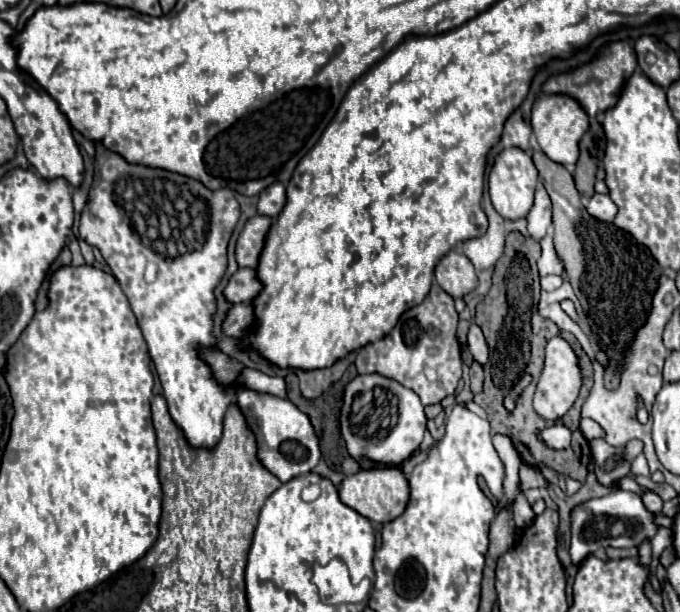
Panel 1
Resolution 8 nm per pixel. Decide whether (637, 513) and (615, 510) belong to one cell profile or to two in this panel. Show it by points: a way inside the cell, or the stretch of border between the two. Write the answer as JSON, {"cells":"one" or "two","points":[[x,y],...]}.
{"cells":"one","points":[[626,508]]}

